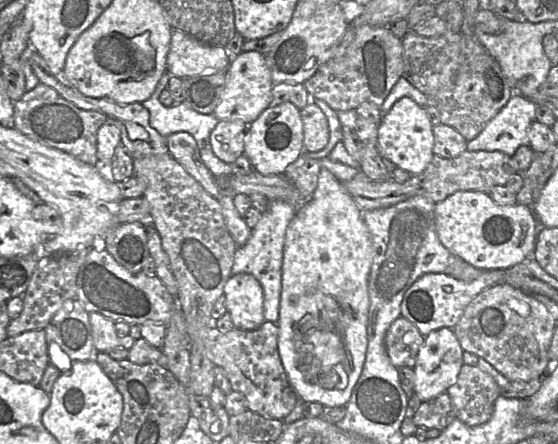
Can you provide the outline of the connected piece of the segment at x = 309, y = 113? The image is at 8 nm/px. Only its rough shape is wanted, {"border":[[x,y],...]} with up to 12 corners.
{"border":[[310,103],[300,110],[306,152],[326,147],[325,114]]}

